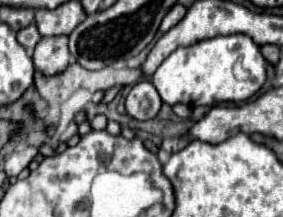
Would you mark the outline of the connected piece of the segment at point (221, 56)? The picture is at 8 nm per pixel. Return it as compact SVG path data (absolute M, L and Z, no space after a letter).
M245 34L215 36L171 52L153 74L153 86L169 106L215 106L219 102L249 100L265 82L265 58Z

